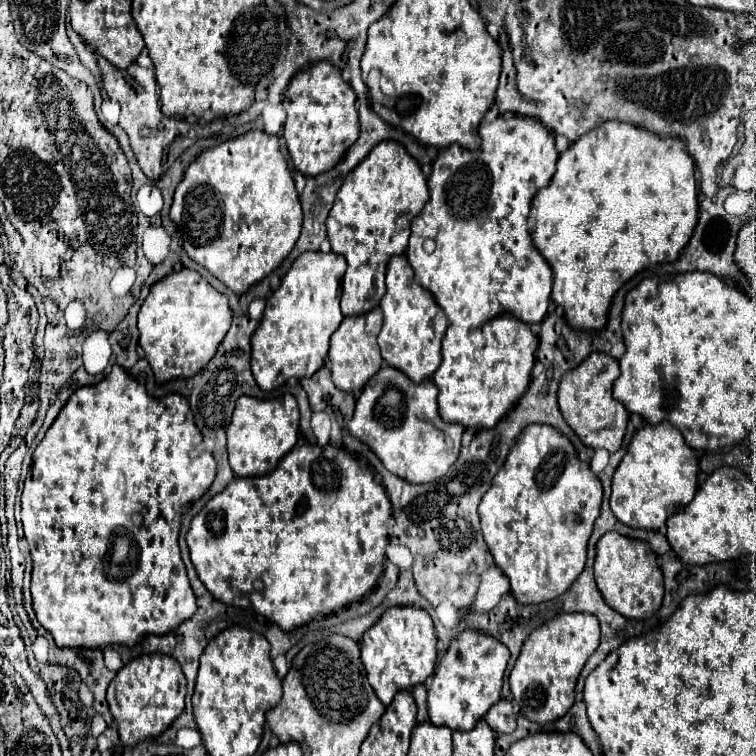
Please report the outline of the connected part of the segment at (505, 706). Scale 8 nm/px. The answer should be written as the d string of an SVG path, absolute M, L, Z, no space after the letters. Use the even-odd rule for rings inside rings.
M499 700L485 716L485 722L497 732L497 734L511 734L515 732L515 716L513 716L513 704L509 700Z

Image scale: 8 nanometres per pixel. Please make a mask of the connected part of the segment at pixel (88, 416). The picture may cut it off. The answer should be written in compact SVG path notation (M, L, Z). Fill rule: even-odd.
M117 364L113 366L111 374L103 378L95 386L83 386L73 392L65 408L59 412L53 426L47 430L45 438L39 442L39 446L33 452L33 464L31 472L25 478L23 494L21 494L21 520L25 530L25 540L31 550L33 560L33 576L31 576L31 594L33 594L33 610L39 620L39 624L51 632L57 646L67 648L105 648L109 644L119 646L135 646L139 644L147 634L167 634L171 628L177 628L183 624L183 620L189 620L195 614L195 596L189 586L187 570L183 566L181 554L179 554L179 528L181 528L181 516L185 514L187 506L191 502L197 502L213 484L217 462L209 452L201 452L199 456L191 454L193 448L201 444L203 436L195 428L193 416L189 412L187 400L171 394L165 400L151 398L145 392L145 386L133 382L123 368Z

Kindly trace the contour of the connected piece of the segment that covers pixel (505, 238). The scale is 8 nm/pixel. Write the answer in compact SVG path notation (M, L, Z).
M497 116L491 122L481 122L479 134L481 134L481 148L479 150L465 150L465 148L453 144L453 146L439 152L439 158L433 164L433 178L429 176L429 182L427 182L429 184L429 202L425 204L423 212L411 224L411 238L409 238L409 246L407 246L405 256L407 256L409 264L413 266L415 282L421 284L423 288L427 288L429 292L433 292L433 298L437 300L439 308L445 312L449 324L455 326L457 330L473 330L473 328L485 324L487 320L501 316L503 312L511 312L511 316L515 316L517 320L523 320L529 326L539 324L545 318L549 302L551 302L549 294L551 294L551 284L553 284L553 270L547 264L547 260L531 246L531 236L527 230L527 214L529 214L531 200L537 194L537 190L547 186L555 174L555 162L559 158L559 154L555 150L555 138L541 122L537 122L533 118L525 118L525 116L511 116L511 118Z

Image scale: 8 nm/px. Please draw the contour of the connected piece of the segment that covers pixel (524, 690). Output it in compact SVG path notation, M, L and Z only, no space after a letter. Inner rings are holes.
M559 614L531 632L509 674L511 694L521 704L521 714L535 724L547 724L565 716L575 700L579 672L599 642L599 620L591 614Z

